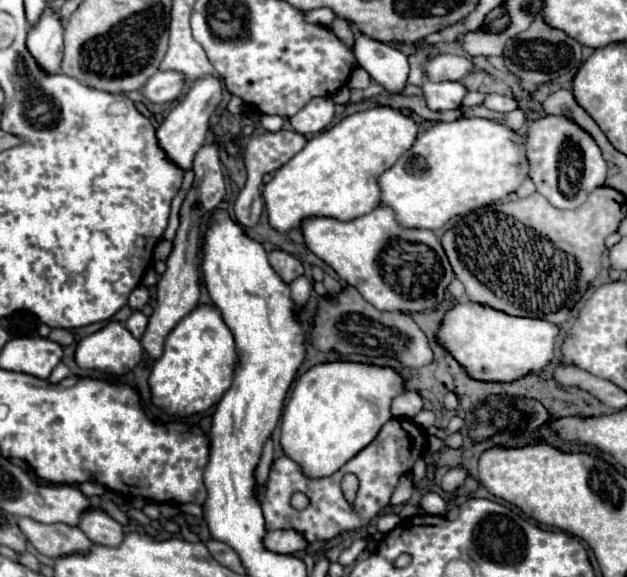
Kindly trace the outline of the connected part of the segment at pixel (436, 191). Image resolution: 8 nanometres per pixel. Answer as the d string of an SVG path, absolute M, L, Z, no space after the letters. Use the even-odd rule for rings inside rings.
M460 118L456 122L438 122L424 130L412 148L402 154L392 168L378 178L382 204L392 208L394 218L404 228L442 228L450 218L466 214L470 210L488 206L506 194L516 192L520 182L528 176L526 162L526 138L514 130L486 120L486 118Z

